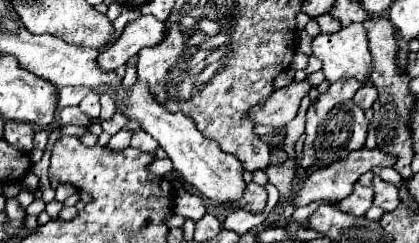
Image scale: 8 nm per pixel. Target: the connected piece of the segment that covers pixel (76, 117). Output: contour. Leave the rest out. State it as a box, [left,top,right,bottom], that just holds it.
[59,106,101,126]

